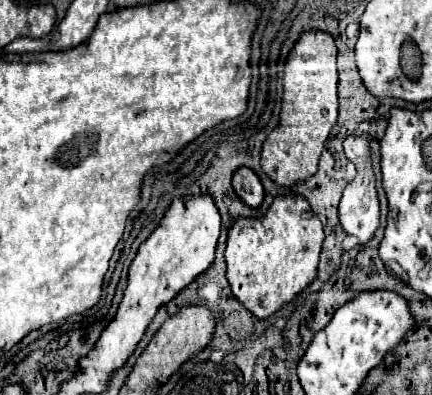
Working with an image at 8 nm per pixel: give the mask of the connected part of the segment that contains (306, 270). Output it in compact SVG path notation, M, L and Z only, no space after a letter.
M299 194L291 196L277 196L263 218L247 222L247 218L239 218L229 230L227 248L225 248L225 262L227 262L227 280L235 298L259 320L267 320L285 304L289 304L299 292L303 292L315 278L317 278L317 264L319 252L323 244L323 226L319 218L311 212L311 206Z

